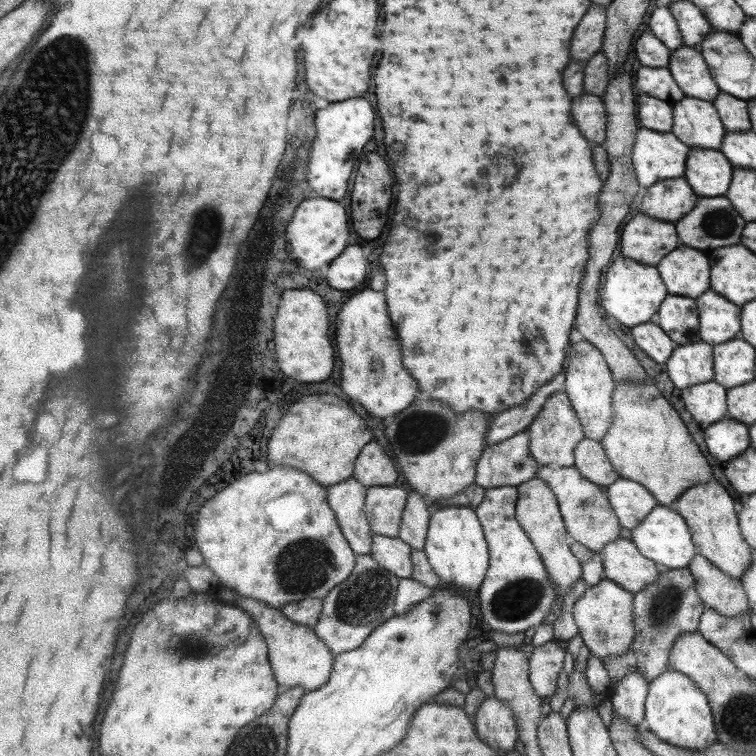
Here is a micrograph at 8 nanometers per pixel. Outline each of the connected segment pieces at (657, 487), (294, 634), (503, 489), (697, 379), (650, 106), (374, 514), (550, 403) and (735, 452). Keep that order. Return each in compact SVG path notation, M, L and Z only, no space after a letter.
M646 380L622 384L618 382L613 392L613 413L615 422L601 441L607 458L611 460L620 476L643 484L655 496L659 505L672 508L676 500L680 499L688 489L692 489L697 484L707 484L712 478L712 468L700 451L699 444L692 439L686 423L680 418L678 411L674 410L674 407L663 397L659 387Z
M222 588L217 592L220 599L235 607L248 610L248 614L254 614L261 633L265 636L269 650L271 666L274 670L277 682L282 689L303 686L306 690L318 690L321 686L327 684L333 673L335 664L335 655L332 654L330 647L315 633L313 627L303 625L302 623L292 622L284 613L282 608L268 606L258 599L252 600L247 596L240 596L235 590Z
M499 486L485 489L485 498L482 504L475 509L475 513L482 522L487 545L490 547L490 569L484 576L484 581L478 590L482 618L492 630L516 634L525 632L530 627L537 627L545 622L549 612L557 604L557 586L548 576L547 566L531 541L527 531L523 529L518 519L519 490L515 486Z
M701 340L677 345L666 363L670 380L681 391L715 378L714 347Z
M641 94L639 117L642 127L664 133L674 129L674 106L662 99Z
M395 485L367 487L366 513L374 535L390 538L399 536L408 493Z
M566 393L551 394L545 402L544 410L535 416L527 431L530 434L529 450L531 456L539 466L575 467L575 449L586 437L586 432L583 430L583 423L580 422L575 407Z
M724 418L704 429L706 447L716 460L732 461L751 448L750 428L734 418Z

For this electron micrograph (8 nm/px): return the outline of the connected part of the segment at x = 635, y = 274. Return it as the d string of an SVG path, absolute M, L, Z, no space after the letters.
M622 255L614 261L605 275L600 308L607 316L613 316L624 326L632 328L645 322L655 321L659 308L669 293L657 267L636 262Z

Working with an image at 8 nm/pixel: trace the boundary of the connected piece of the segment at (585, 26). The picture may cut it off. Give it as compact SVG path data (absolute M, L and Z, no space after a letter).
M601 5L594 6L588 11L588 18L580 23L580 30L576 30L576 38L572 40L572 54L576 54L576 60L588 60L603 48L607 32L606 12Z

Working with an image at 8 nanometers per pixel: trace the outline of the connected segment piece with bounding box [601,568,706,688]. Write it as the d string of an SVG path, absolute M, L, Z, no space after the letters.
M688 568L661 569L657 581L634 593L635 640L631 648L621 655L608 655L601 660L610 677L611 687L619 684L632 672L644 675L648 683L670 670L671 650L680 636L696 632L706 611L706 604L699 597L695 576Z

